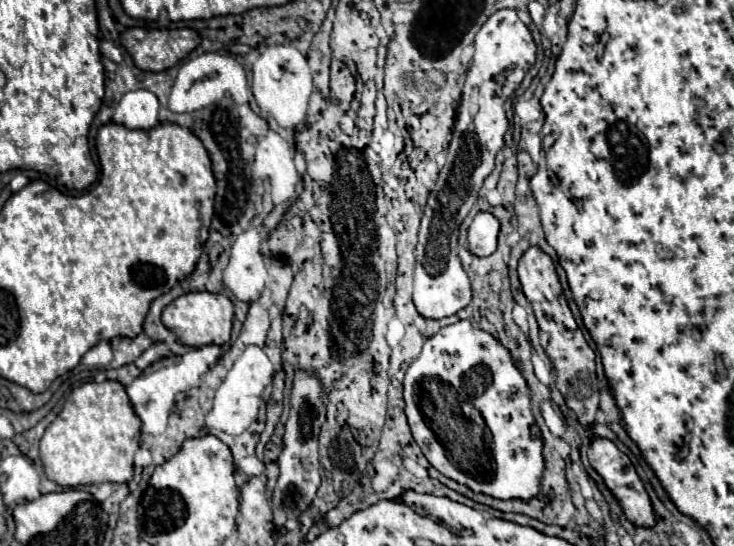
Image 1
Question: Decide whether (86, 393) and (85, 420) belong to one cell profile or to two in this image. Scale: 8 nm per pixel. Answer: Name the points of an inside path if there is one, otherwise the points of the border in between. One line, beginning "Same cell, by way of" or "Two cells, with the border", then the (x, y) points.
Same cell, by way of (85, 407)

